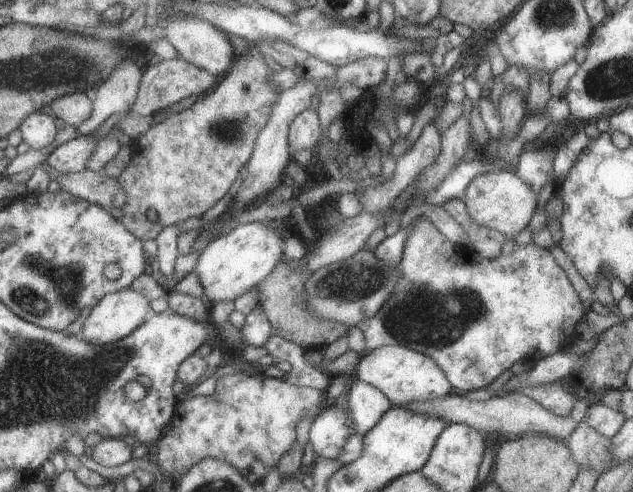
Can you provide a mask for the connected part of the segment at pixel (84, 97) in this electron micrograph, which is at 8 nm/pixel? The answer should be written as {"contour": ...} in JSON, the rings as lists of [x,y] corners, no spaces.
{"contour":[[[74,92],[56,98],[51,103],[55,116],[68,125],[80,125],[93,112],[93,100],[88,92]]]}

